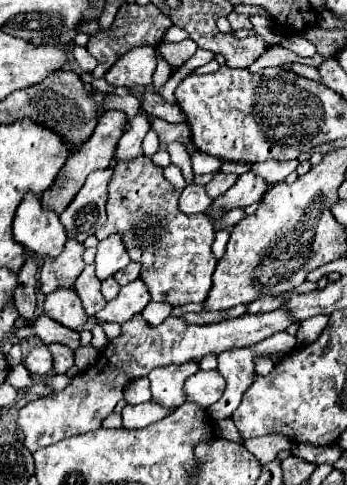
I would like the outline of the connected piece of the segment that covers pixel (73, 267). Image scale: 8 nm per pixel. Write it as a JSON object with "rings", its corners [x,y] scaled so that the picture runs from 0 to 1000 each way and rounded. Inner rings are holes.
{"rings":[[[199,493],[187,501],[187,513],[164,530],[135,530],[124,538],[124,551],[112,559],[112,588],[130,608],[159,600],[159,592],[210,592],[216,575],[245,555],[239,518],[239,501]]]}

